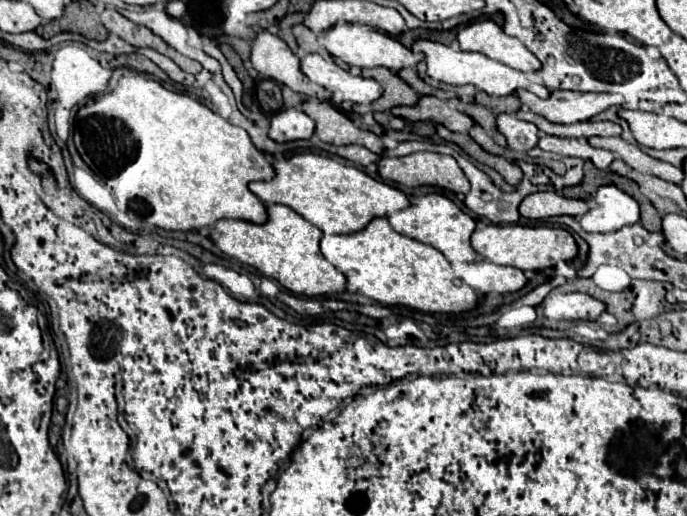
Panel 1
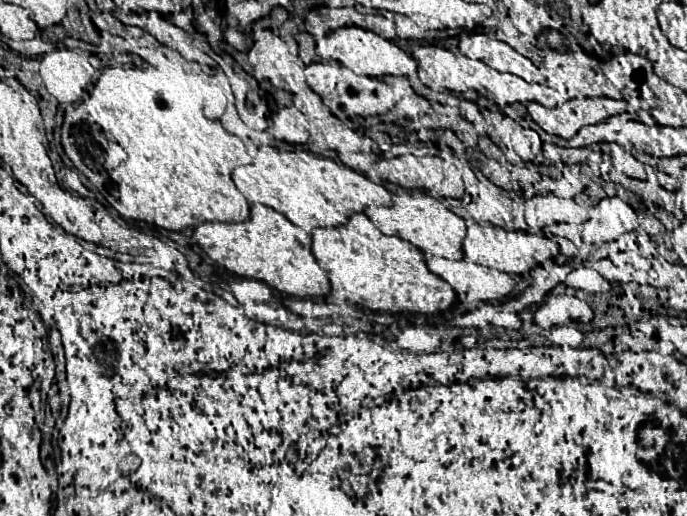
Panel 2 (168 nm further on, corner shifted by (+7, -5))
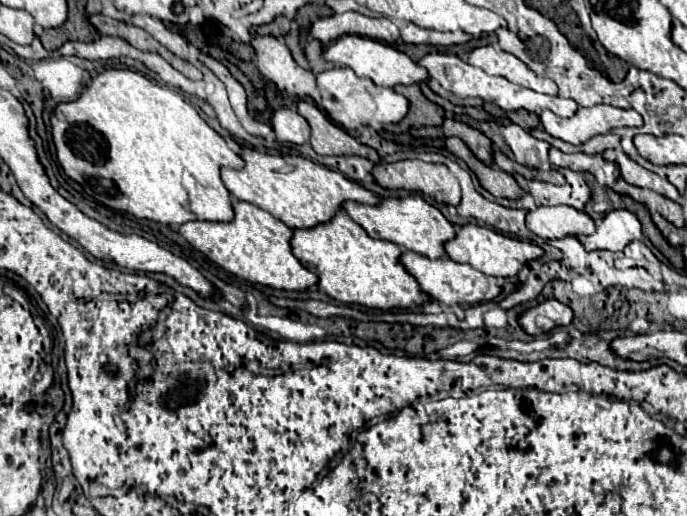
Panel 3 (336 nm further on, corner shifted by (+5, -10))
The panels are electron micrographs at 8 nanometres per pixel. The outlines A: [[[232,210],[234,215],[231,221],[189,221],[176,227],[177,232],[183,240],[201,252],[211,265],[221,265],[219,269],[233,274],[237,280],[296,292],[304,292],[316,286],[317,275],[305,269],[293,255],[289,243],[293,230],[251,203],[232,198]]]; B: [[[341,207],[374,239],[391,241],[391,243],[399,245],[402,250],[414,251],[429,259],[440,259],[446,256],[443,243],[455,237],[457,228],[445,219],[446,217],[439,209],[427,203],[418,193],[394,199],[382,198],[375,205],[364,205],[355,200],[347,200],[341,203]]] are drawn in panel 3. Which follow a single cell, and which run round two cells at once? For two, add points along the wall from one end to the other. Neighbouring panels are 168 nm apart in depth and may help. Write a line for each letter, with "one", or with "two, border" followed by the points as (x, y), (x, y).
A: one
B: one

